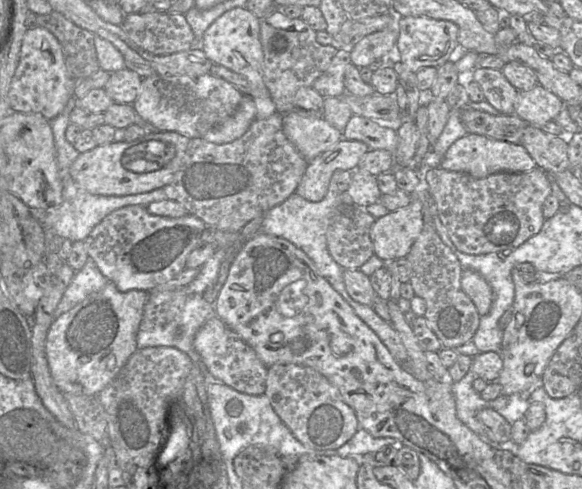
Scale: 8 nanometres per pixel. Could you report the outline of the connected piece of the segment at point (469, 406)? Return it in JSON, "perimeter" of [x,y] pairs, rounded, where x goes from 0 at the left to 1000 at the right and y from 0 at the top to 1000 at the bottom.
{"perimeter":[[[806,757],[801,767],[787,781],[777,783],[777,804],[784,822],[784,847],[787,857],[796,863],[808,879],[833,894],[830,869],[820,855],[820,847],[828,836],[847,836],[851,840],[866,834],[876,808],[859,808],[849,818],[833,820],[813,793],[813,779],[820,769]]]}

